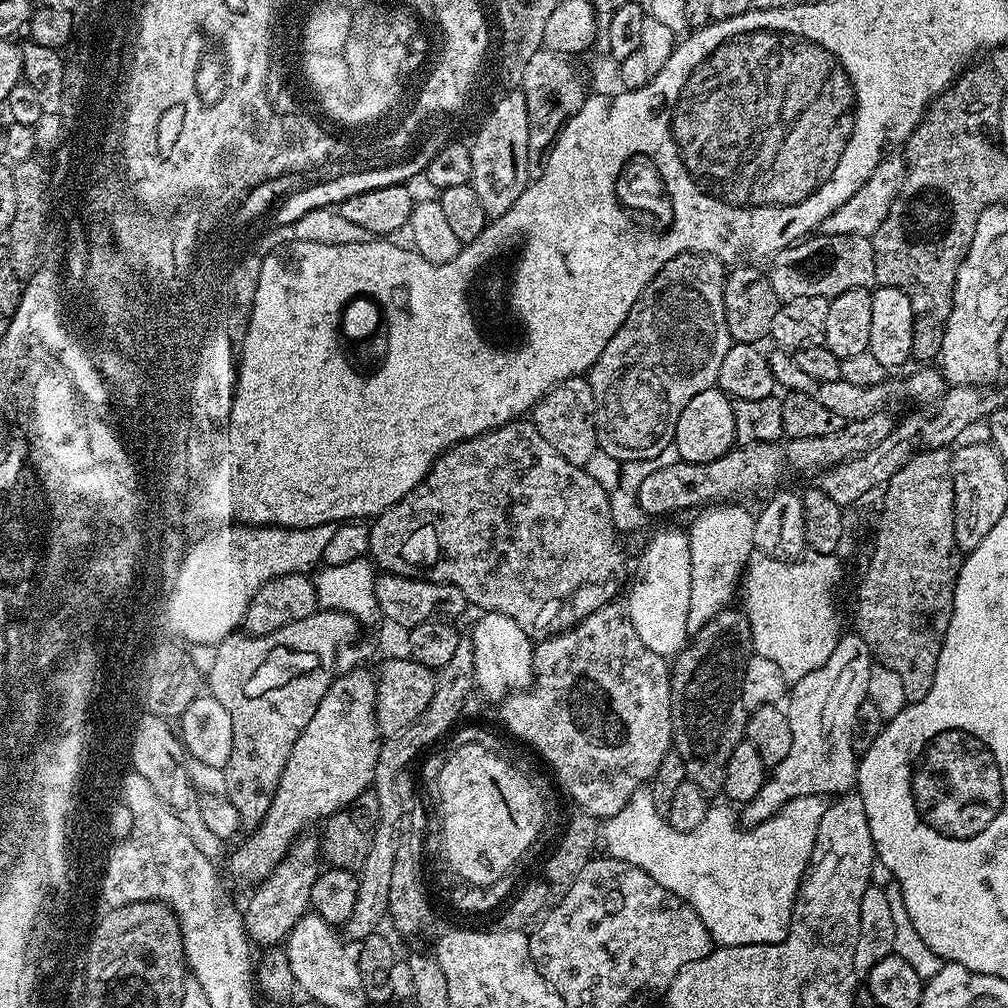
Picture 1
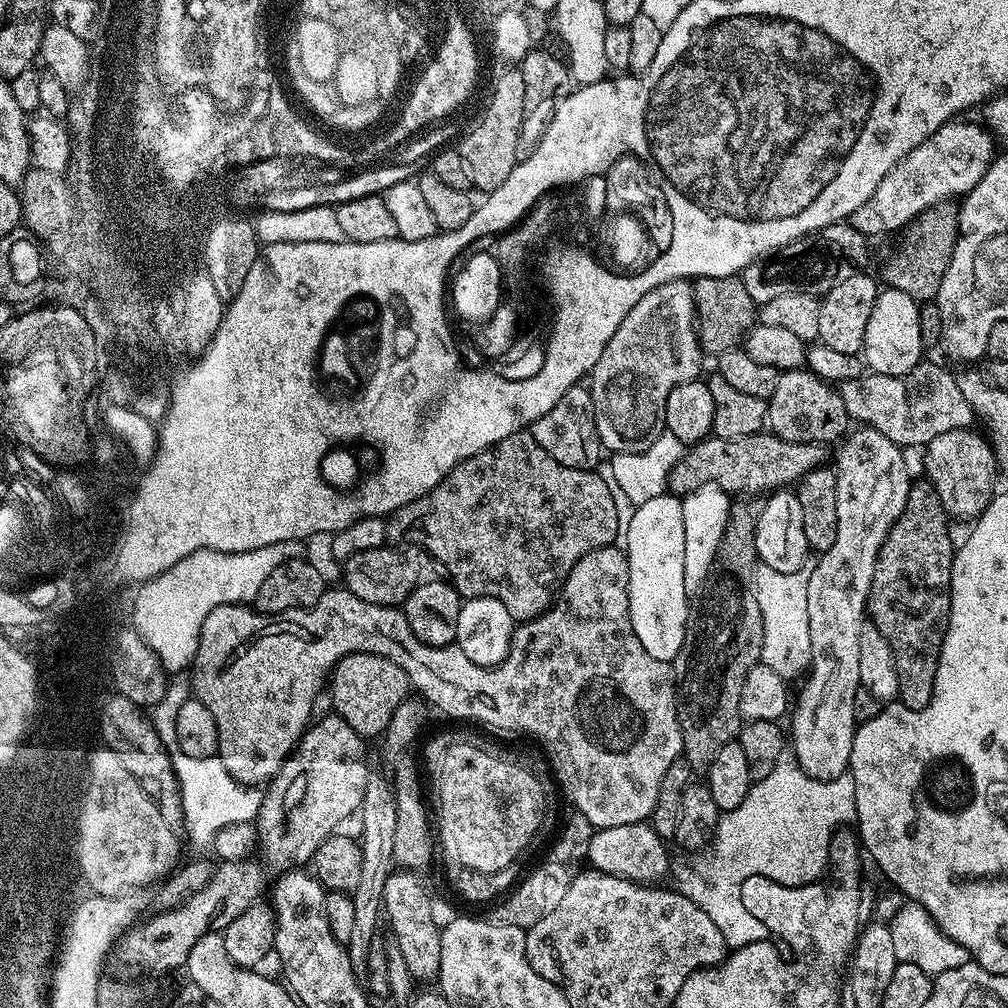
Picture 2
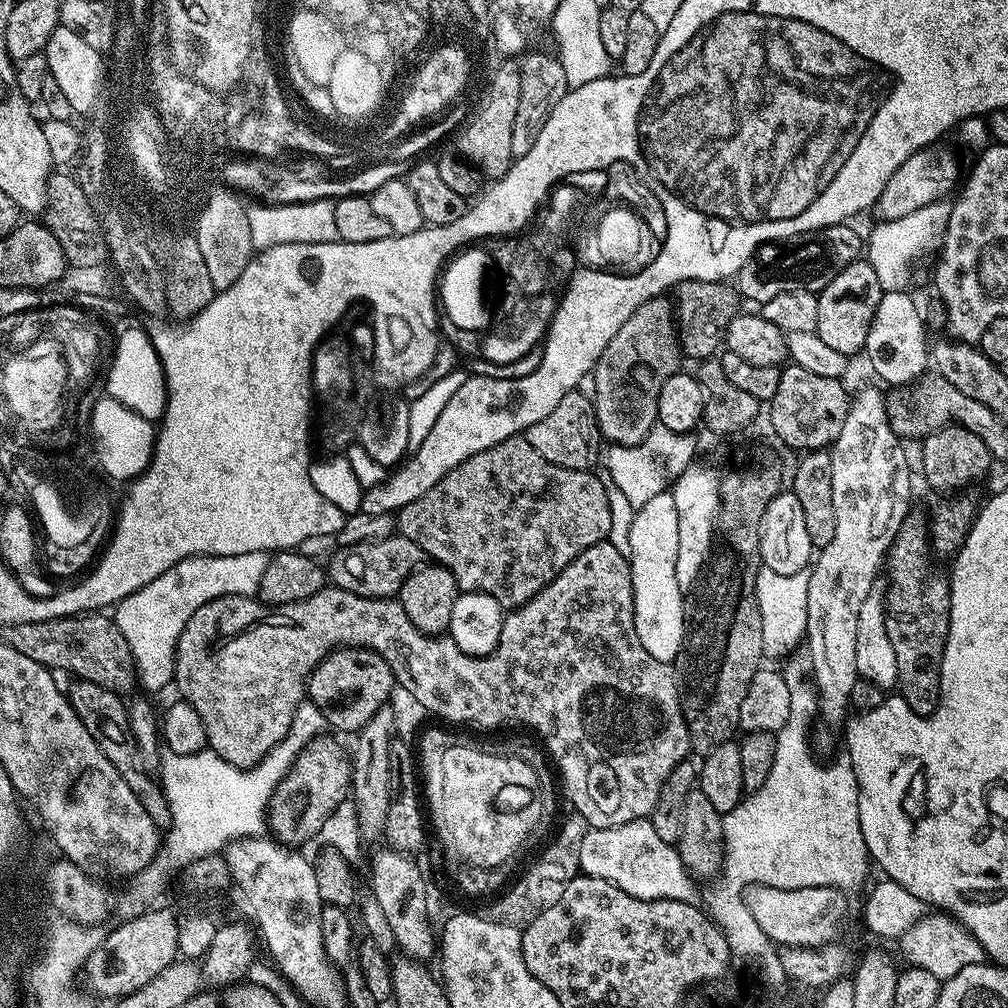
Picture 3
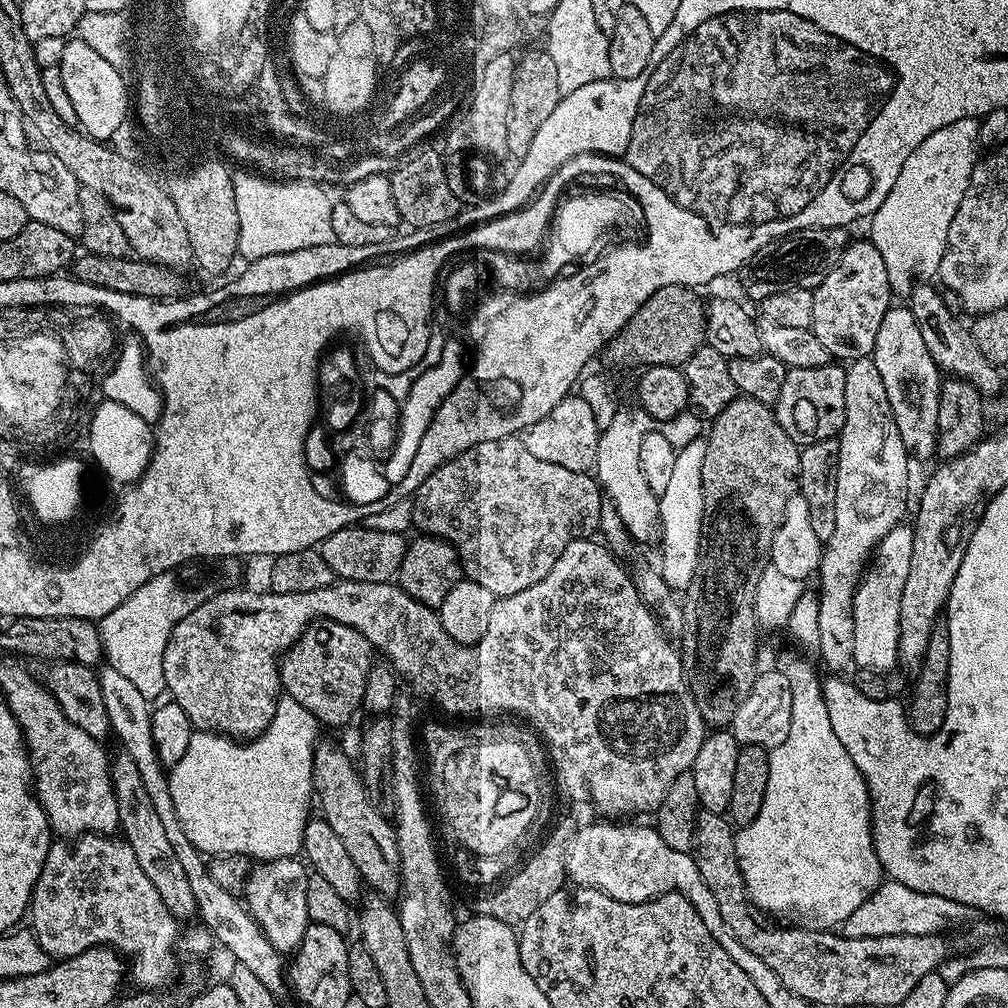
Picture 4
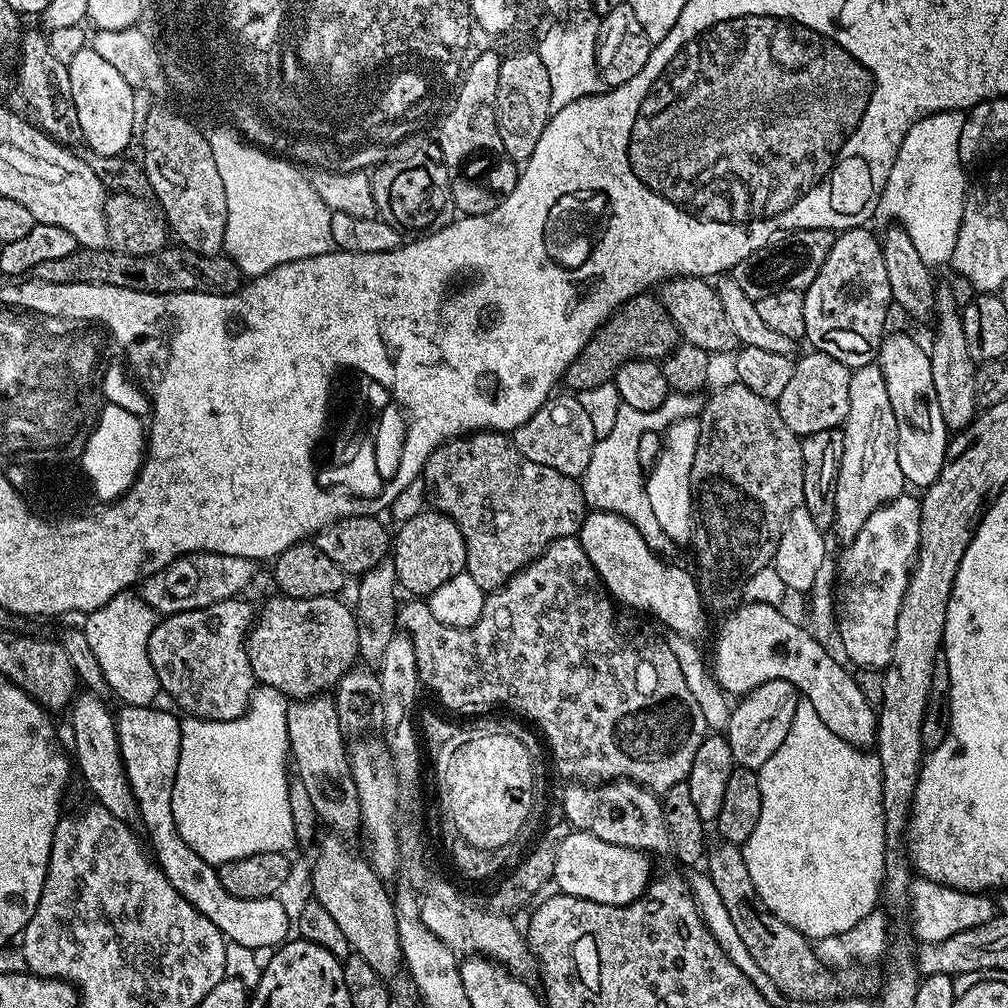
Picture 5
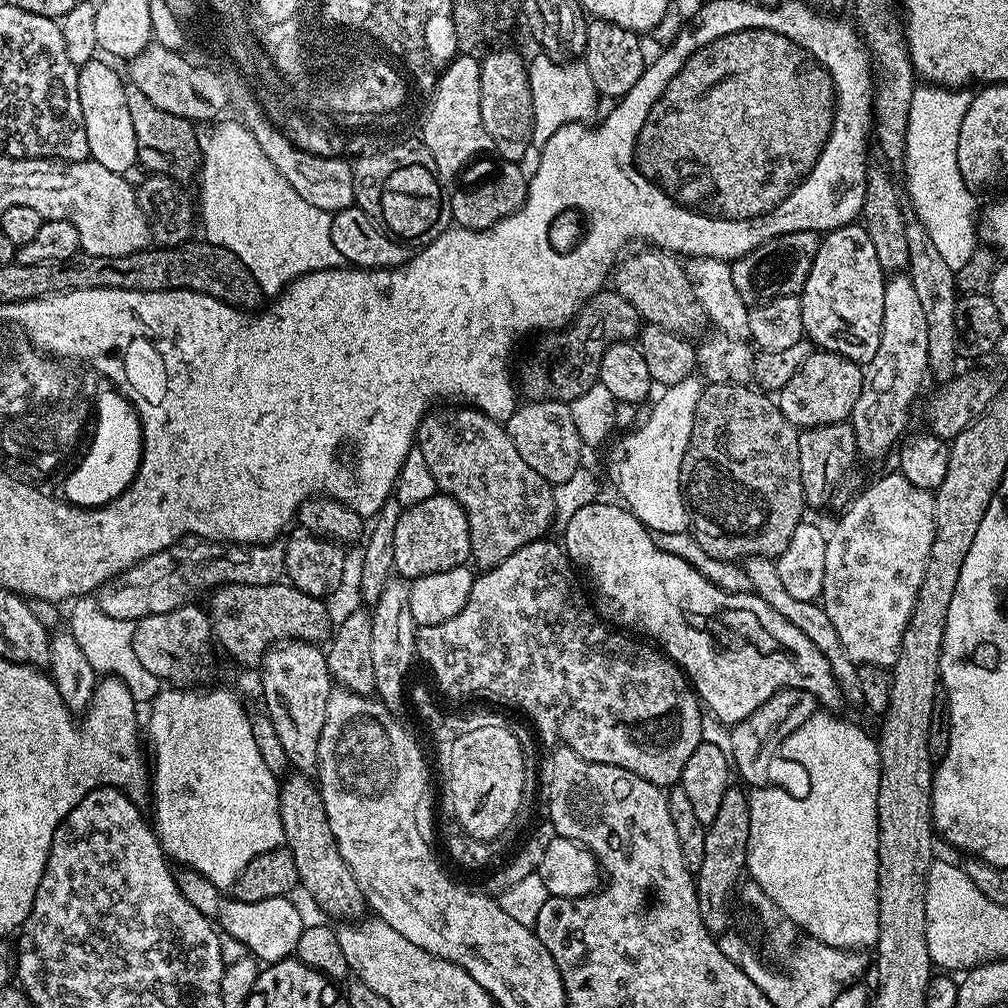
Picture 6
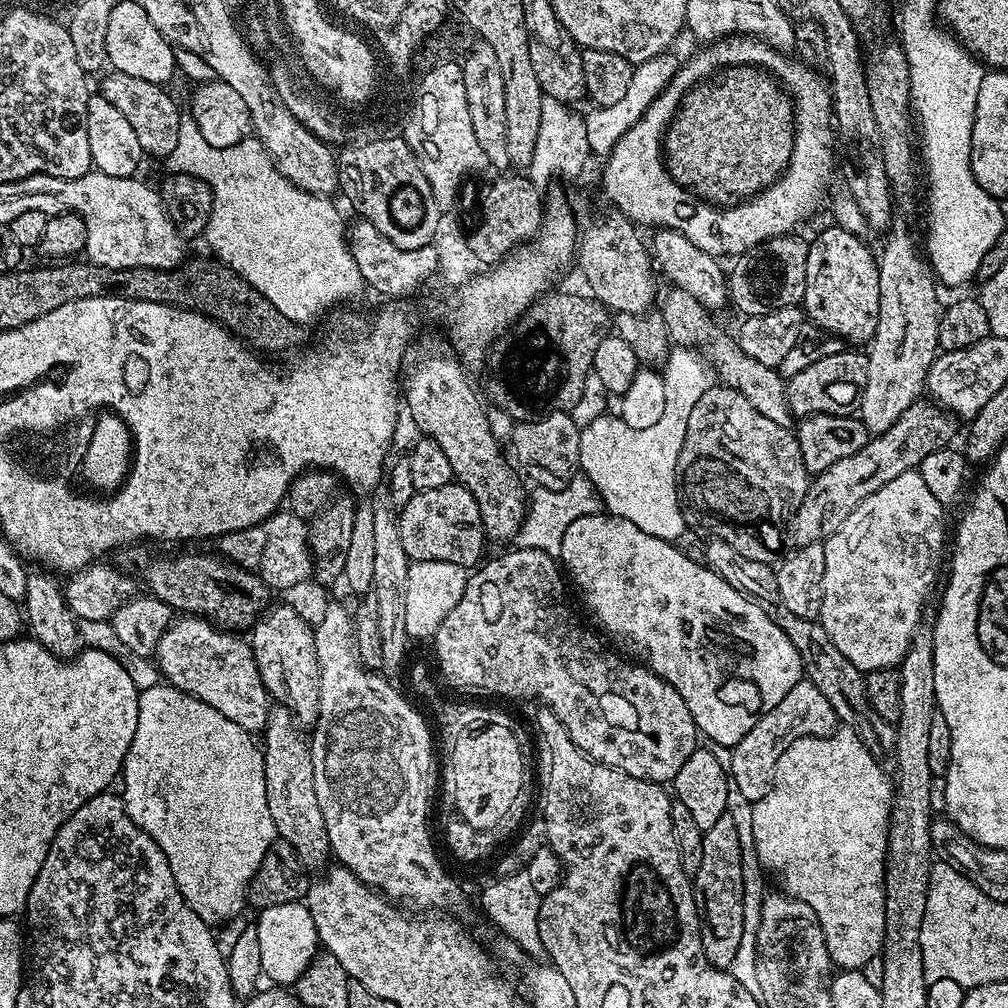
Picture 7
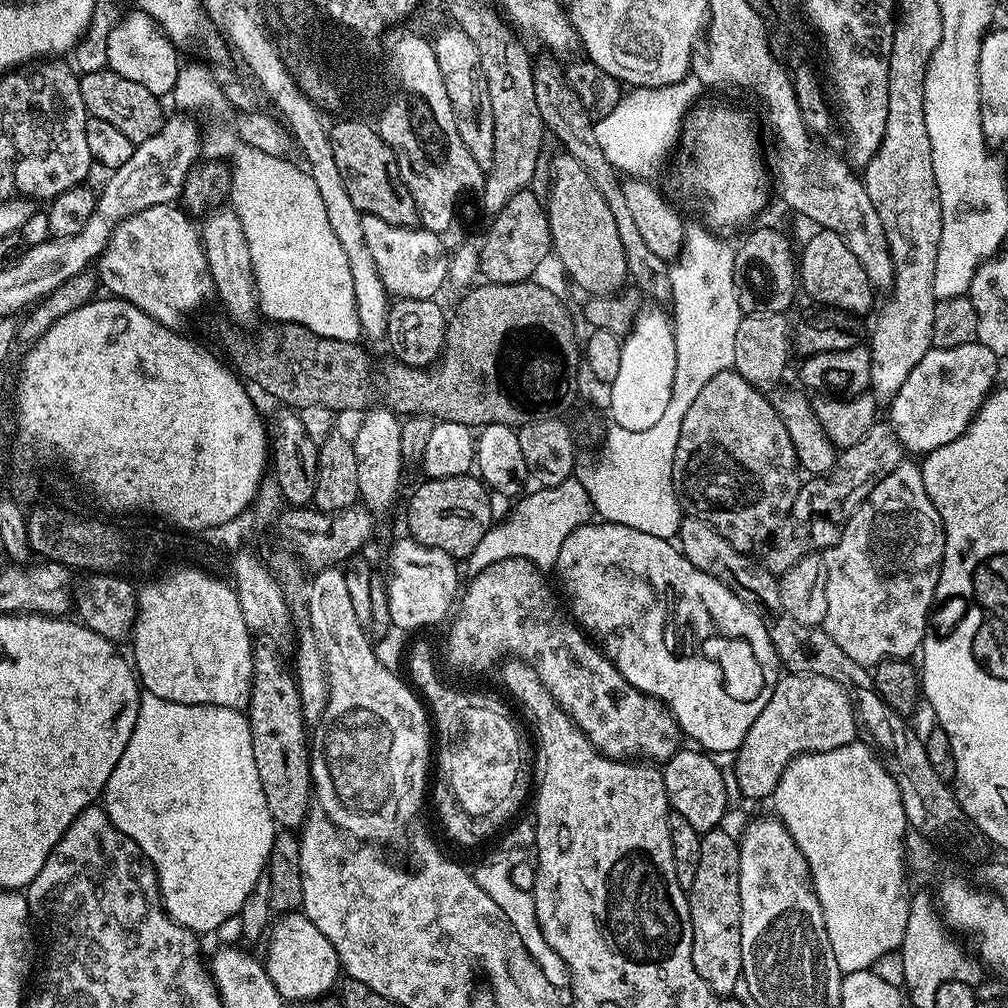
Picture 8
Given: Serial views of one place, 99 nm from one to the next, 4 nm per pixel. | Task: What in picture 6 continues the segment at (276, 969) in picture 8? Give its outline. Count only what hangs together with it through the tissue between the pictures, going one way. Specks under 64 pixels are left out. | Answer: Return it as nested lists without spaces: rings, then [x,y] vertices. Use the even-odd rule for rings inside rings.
[[[184,870],[181,873],[176,876],[176,881],[186,902],[196,905],[197,910],[203,916],[215,922],[225,937],[233,936],[238,943],[245,944],[253,952],[249,953],[257,961],[265,965],[276,964],[279,960],[289,959],[295,953],[298,938],[306,926],[306,920],[300,917],[299,910],[291,904],[288,896],[266,898],[266,902],[251,904],[229,898],[221,889],[215,888],[202,874],[191,870]]]

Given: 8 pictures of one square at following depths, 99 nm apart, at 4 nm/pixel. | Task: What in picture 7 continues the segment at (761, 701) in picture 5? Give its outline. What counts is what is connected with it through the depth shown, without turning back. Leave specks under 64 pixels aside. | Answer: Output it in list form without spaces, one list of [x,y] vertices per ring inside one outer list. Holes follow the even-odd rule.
[[[807,678],[799,680],[788,691],[786,698],[782,698],[782,702],[778,702],[778,706],[774,706],[774,710],[765,712],[758,722],[754,722],[754,730],[750,730],[750,734],[746,734],[746,738],[742,738],[742,742],[738,742],[735,748],[731,749],[732,767],[730,773],[734,776],[740,793],[743,793],[743,797],[753,802],[762,799],[774,783],[778,758],[792,745],[795,737],[819,736],[824,733],[835,732],[837,727],[838,717],[834,706],[826,698],[826,694],[822,694],[822,690],[818,690],[818,686],[814,686],[811,680]]]

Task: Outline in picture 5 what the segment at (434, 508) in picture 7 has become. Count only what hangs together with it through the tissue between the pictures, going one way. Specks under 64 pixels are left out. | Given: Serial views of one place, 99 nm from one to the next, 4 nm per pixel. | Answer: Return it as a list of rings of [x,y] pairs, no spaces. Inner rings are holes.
[[[425,510],[399,525],[394,532],[390,558],[396,567],[396,583],[412,598],[427,598],[438,586],[450,582],[466,570],[466,542],[462,530],[448,516],[435,510]]]

